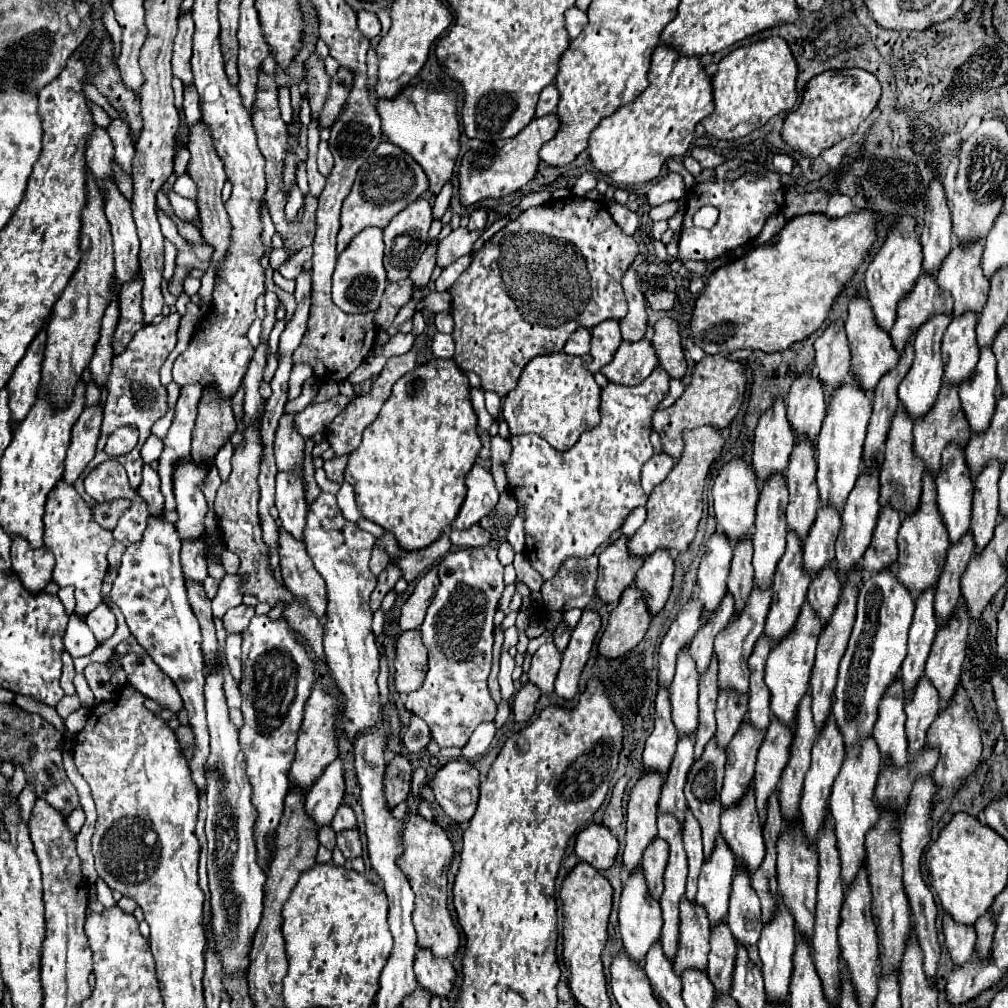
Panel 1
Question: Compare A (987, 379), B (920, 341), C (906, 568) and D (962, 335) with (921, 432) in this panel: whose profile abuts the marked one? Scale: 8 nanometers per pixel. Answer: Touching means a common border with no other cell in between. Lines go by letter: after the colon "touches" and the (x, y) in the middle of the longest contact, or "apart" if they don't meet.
A: touches (963, 410)
B: touches (932, 404)
C: touches (929, 473)
D: touches (950, 383)

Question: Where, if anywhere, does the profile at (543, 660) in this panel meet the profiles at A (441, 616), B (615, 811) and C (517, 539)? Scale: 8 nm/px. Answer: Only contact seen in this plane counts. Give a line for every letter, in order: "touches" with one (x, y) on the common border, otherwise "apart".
A: apart
B: apart
C: apart

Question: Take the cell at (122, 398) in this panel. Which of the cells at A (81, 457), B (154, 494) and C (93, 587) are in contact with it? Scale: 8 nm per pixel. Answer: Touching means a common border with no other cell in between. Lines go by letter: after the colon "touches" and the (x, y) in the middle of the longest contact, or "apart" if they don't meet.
A: touches (95, 446)
B: touches (141, 476)
C: touches (81, 497)

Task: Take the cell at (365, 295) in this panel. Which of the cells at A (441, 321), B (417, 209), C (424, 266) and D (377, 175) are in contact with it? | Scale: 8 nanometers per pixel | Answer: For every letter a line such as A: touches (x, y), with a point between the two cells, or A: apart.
A: apart
B: touches (382, 256)
C: apart
D: touches (358, 233)

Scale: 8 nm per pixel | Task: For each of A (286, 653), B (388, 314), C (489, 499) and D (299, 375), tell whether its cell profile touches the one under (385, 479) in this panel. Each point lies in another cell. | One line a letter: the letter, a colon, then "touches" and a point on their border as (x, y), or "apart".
A: apart
B: apart
C: touches (465, 494)
D: apart

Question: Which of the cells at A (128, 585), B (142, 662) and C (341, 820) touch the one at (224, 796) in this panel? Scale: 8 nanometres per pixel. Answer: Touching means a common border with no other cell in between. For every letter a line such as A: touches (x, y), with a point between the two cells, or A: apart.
A: touches (208, 733)
B: apart
C: apart

